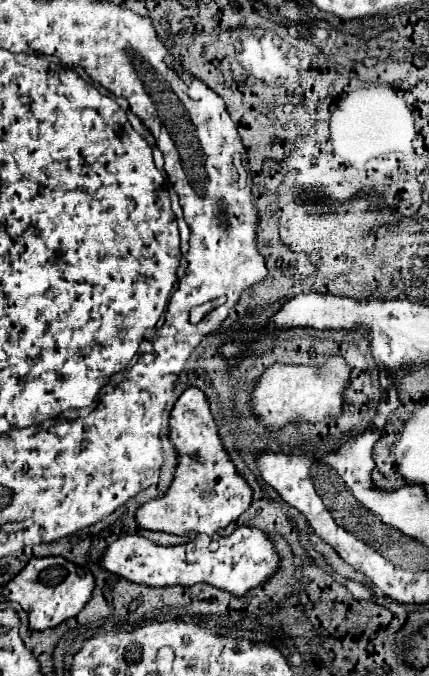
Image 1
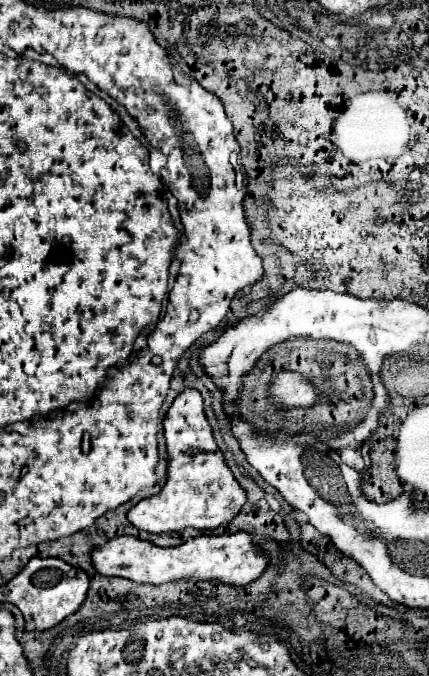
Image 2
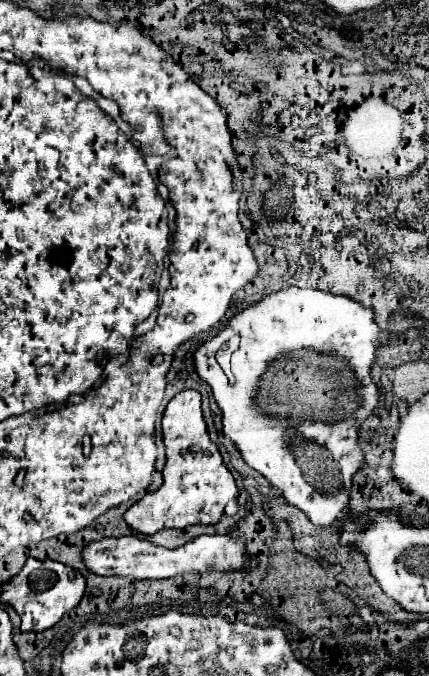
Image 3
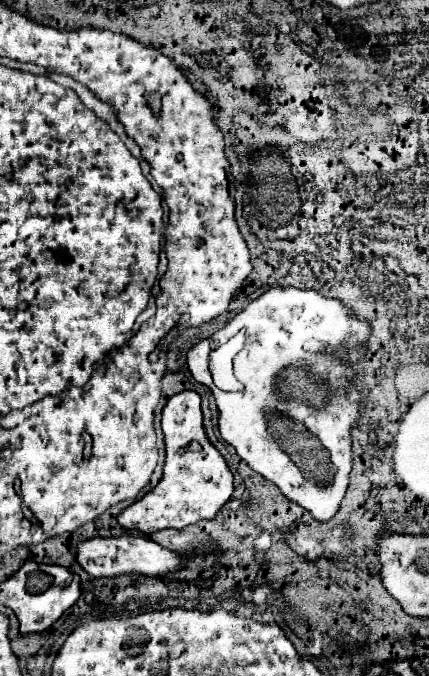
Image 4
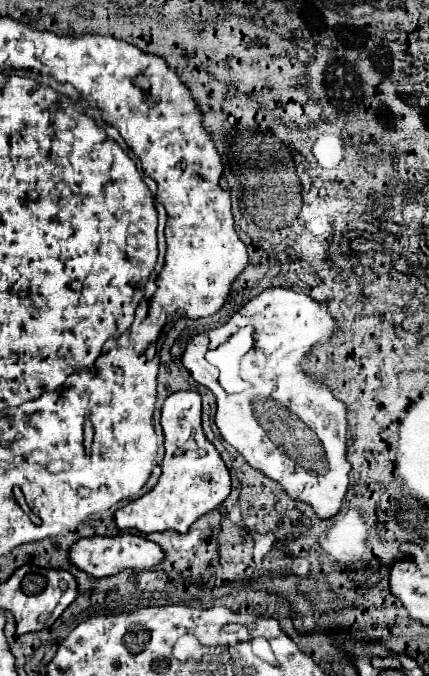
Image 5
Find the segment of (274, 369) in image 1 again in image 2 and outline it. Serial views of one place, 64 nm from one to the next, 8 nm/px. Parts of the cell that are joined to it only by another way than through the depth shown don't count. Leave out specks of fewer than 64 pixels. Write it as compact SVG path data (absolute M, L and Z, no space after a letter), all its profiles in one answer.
M288 370L276 374L270 392L274 404L286 408L312 408L312 404L316 402L316 388L304 376Z

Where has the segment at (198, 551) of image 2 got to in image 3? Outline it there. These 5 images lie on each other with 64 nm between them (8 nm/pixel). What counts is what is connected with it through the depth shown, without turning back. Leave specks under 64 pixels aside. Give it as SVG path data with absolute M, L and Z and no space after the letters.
M120 536L120 538L94 540L86 544L82 550L82 560L86 568L98 576L130 576L144 580L144 578L172 578L176 574L192 570L204 572L210 566L218 570L230 570L230 568L240 570L246 564L248 556L244 544L230 536L198 536L196 540L174 550L156 546L150 540L142 540L136 536Z

